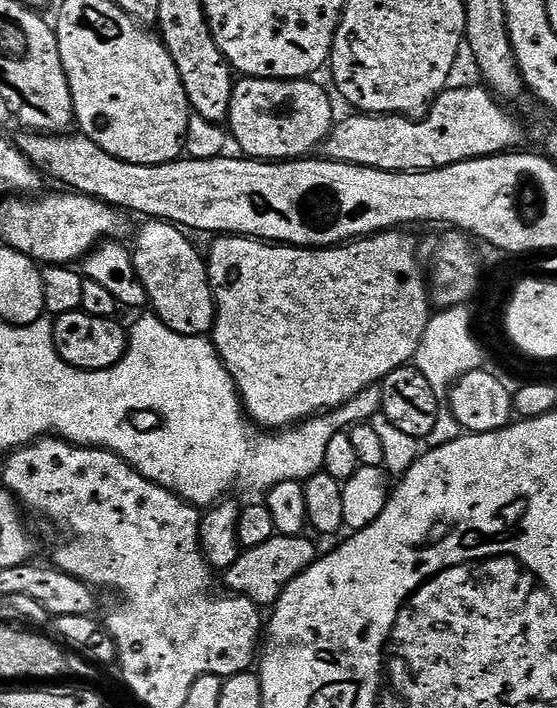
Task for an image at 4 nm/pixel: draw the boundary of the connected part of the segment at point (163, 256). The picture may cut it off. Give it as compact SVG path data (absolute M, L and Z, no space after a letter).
M148 220L136 236L132 248L134 266L142 286L146 286L151 311L170 330L183 336L208 336L216 320L216 299L202 252L188 241L185 229L164 220Z

